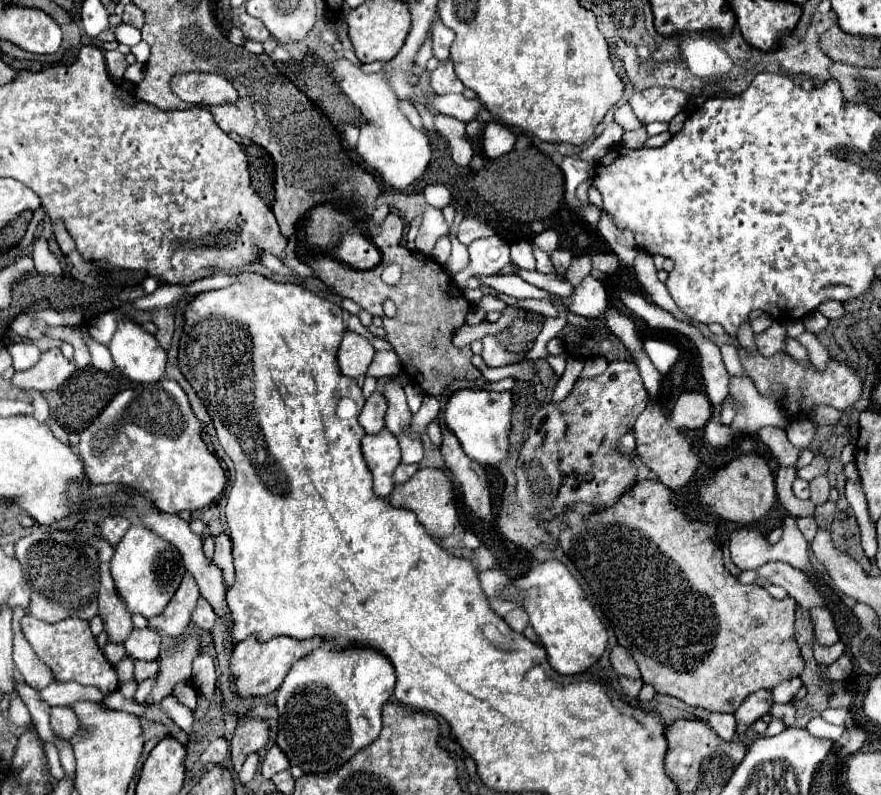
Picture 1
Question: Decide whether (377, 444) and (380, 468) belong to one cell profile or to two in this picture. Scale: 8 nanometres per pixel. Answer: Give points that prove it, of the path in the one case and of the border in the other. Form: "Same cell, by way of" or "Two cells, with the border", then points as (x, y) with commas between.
Same cell, by way of (381, 456)

